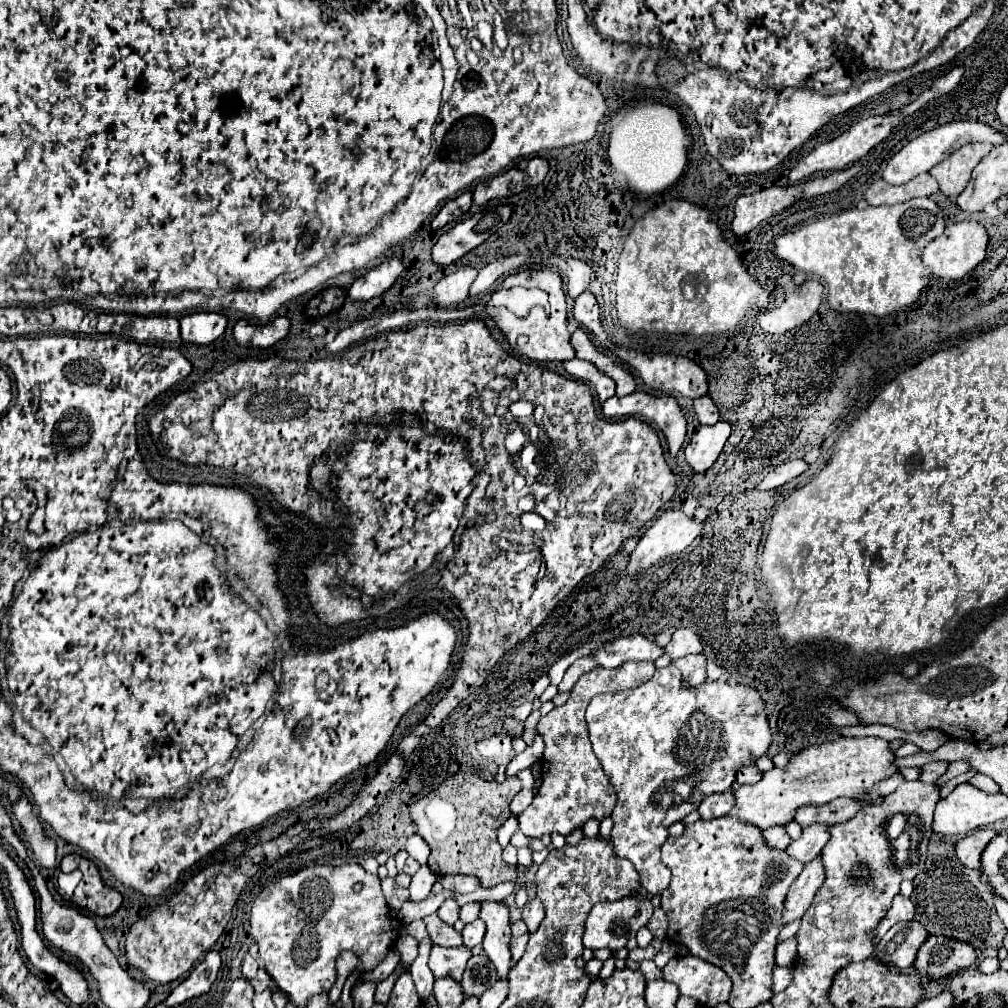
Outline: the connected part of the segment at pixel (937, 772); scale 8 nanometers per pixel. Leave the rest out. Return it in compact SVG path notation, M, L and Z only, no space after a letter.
M932 762L932 764L926 764L926 766L922 766L920 780L922 782L936 782L946 772L948 766L950 766L950 762Z

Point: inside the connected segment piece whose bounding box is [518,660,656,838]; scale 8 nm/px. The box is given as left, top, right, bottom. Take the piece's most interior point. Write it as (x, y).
(574, 789)

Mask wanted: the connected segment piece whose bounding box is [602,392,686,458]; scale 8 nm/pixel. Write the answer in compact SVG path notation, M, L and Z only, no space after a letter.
M632 392L624 398L612 396L602 404L602 414L608 420L638 416L656 424L668 442L668 452L672 458L678 454L686 436L686 418L672 396L650 396L644 392Z

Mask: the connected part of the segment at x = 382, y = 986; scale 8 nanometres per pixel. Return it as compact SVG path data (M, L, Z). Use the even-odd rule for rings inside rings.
M399 965L393 971L393 973L389 975L388 978L377 984L375 997L374 997L375 1002L383 1003L383 1004L386 1004L388 1002L394 983L396 982L398 977L405 971L407 970Z

